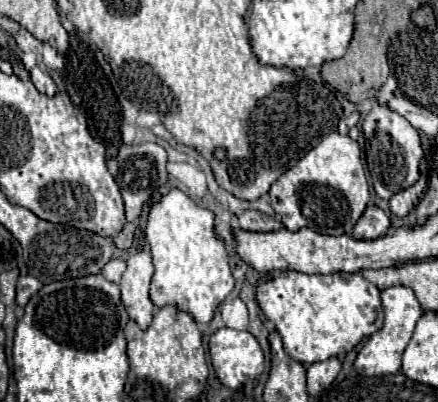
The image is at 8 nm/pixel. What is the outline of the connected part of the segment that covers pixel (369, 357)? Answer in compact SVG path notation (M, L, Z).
M396 285L396 287L388 287L380 293L380 301L382 301L382 311L384 311L384 325L380 331L376 331L374 335L370 335L362 349L358 351L358 357L354 361L354 369L364 375L364 377L376 377L376 375L394 375L400 371L400 363L402 363L402 353L414 333L414 327L418 323L418 319L422 317L422 307L414 295L412 289Z

